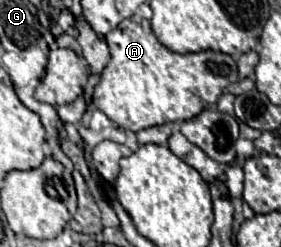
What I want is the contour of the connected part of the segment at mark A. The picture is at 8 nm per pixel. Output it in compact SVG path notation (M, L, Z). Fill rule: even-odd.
M142 16L124 18L124 22L116 26L116 30L106 34L106 42L110 48L110 62L104 66L100 74L100 82L94 86L92 106L102 110L122 130L138 132L142 128L150 128L158 124L190 120L200 110L214 106L222 90L238 80L238 68L232 56L212 50L196 52L196 54L176 54L158 42L158 38L150 28L150 22Z

